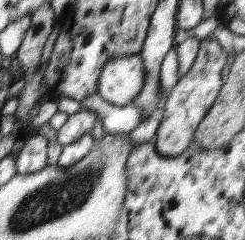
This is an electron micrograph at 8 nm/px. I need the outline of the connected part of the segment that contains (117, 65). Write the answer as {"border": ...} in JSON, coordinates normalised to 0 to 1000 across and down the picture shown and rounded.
{"border":[[[571,225],[461,242],[416,288],[392,346],[392,383],[433,425],[502,446],[535,433],[539,413],[571,392],[592,321],[596,296]]]}

